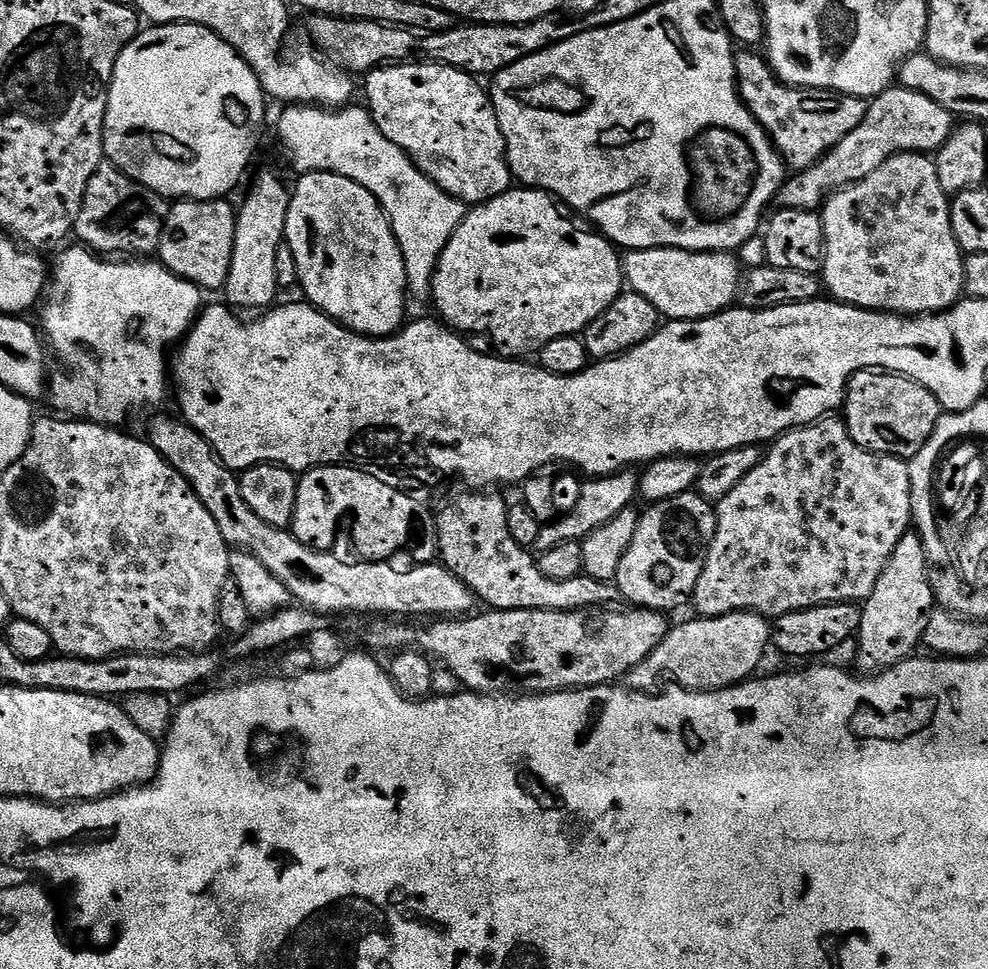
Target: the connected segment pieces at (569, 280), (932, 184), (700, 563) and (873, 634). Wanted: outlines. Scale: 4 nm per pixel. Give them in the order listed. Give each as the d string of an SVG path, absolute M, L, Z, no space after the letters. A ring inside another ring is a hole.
M523 186L513 187L511 190L503 192L498 198L486 201L485 204L477 204L465 215L464 221L454 230L446 250L442 250L439 262L436 263L436 273L432 275L432 300L436 308L441 312L443 323L449 328L461 333L477 332L480 336L489 336L497 353L508 358L528 358L531 354L539 353L541 348L545 348L552 340L557 340L563 336L576 336L583 333L586 325L594 322L598 314L602 314L613 304L616 299L625 291L626 281L624 279L624 265L621 253L617 245L613 244L607 236L596 230L589 230L587 227L579 228L572 220L567 220L554 203L553 197L549 193L539 191L535 188L525 188Z
M901 152L878 166L874 174L848 188L833 192L822 205L824 267L822 284L827 295L842 304L875 312L919 316L946 312L959 304L964 291L965 253L960 251L952 229L952 206L938 182L935 163L919 152Z
M693 490L683 492L669 500L657 500L648 509L643 509L640 521L638 522L638 530L634 530L634 542L630 542L630 550L626 550L626 555L622 558L622 563L618 566L618 574L614 581L616 589L620 592L621 597L626 601L629 600L629 605L637 608L649 608L652 612L662 612L665 614L671 613L671 608L676 608L679 604L688 604L692 598L694 586L698 586L698 578L702 578L702 570L706 566L706 558L710 554L710 542L714 542L714 534L716 533L716 510L713 501L701 496L699 491Z
M909 530L894 546L894 554L890 554L890 562L886 570L882 570L882 578L878 578L878 586L870 594L868 600L863 601L860 613L862 614L862 626L858 633L860 649L855 667L864 674L884 672L887 668L893 668L895 664L909 659L917 647L921 647L923 635L926 634L927 623L930 622L932 613L938 608L935 591L932 589L933 573L930 571L928 552L924 549L923 540L919 532Z

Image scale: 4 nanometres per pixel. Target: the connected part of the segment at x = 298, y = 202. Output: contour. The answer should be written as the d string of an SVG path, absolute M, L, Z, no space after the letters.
M305 172L299 179L296 188L294 184L290 192L284 239L294 254L294 262L298 262L298 288L299 291L304 291L303 299L313 308L326 313L327 316L332 317L339 324L343 324L351 332L358 332L361 336L379 338L399 332L406 320L406 317L404 317L404 296L409 295L406 262L402 262L402 250L394 238L394 230L390 226L388 216L381 208L380 203L374 198L374 194L370 194L370 190L358 186L358 182L354 182L350 178L342 178L333 172Z

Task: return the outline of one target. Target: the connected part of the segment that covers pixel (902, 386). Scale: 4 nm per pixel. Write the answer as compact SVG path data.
M869 370L853 376L842 405L842 419L858 446L868 452L897 456L906 461L916 456L922 446L926 446L941 415L938 398L934 398L926 386L908 376L883 370Z

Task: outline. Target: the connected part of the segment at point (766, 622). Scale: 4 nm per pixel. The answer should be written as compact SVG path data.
M731 612L725 616L706 616L688 620L685 624L669 627L666 638L654 646L654 650L645 660L638 662L634 670L626 677L627 687L633 692L651 693L663 676L669 676L673 685L694 692L718 692L722 688L732 688L735 684L743 684L745 680L757 675L756 667L764 660L764 655L770 652L772 642L772 624L769 617L759 616L757 612Z

